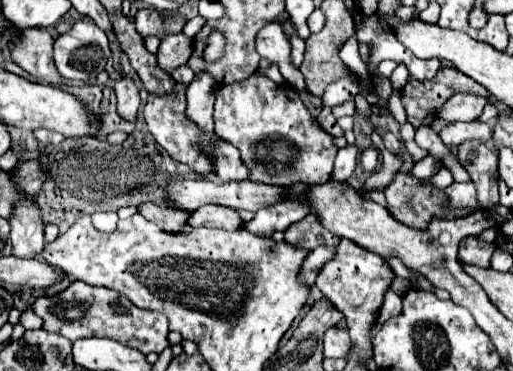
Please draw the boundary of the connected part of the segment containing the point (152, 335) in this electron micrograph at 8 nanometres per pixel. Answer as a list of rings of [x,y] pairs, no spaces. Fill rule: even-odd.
[[[80,280],[72,282],[58,296],[38,298],[32,310],[44,320],[44,330],[58,332],[70,342],[80,338],[90,338],[90,336],[112,338],[116,342],[122,342],[128,348],[140,350],[142,354],[150,354],[150,352],[160,354],[164,348],[170,346],[168,318],[164,318],[164,314],[140,310],[138,306],[132,306],[132,302],[128,302],[128,298],[124,298],[116,290],[88,286]]]

